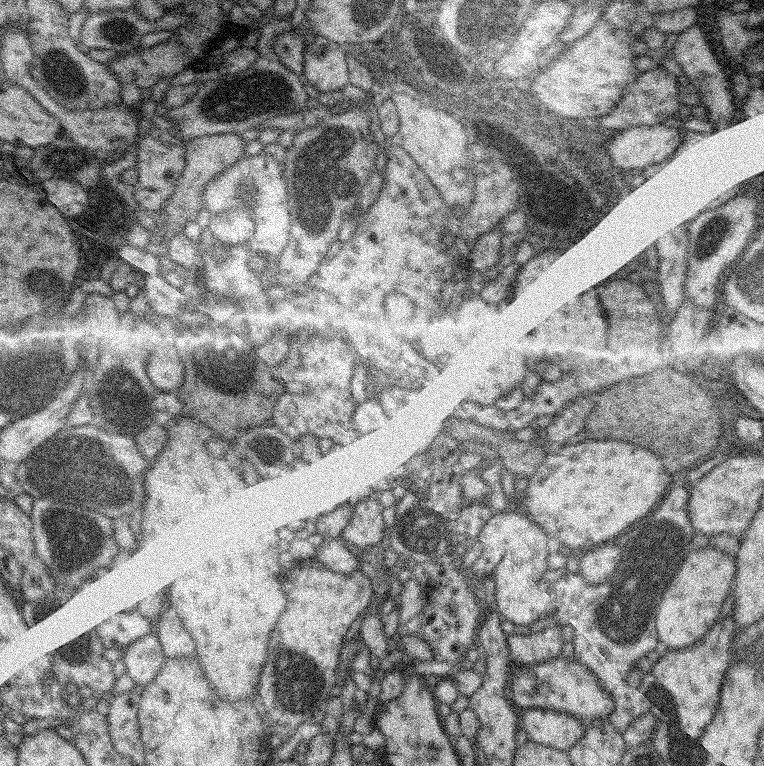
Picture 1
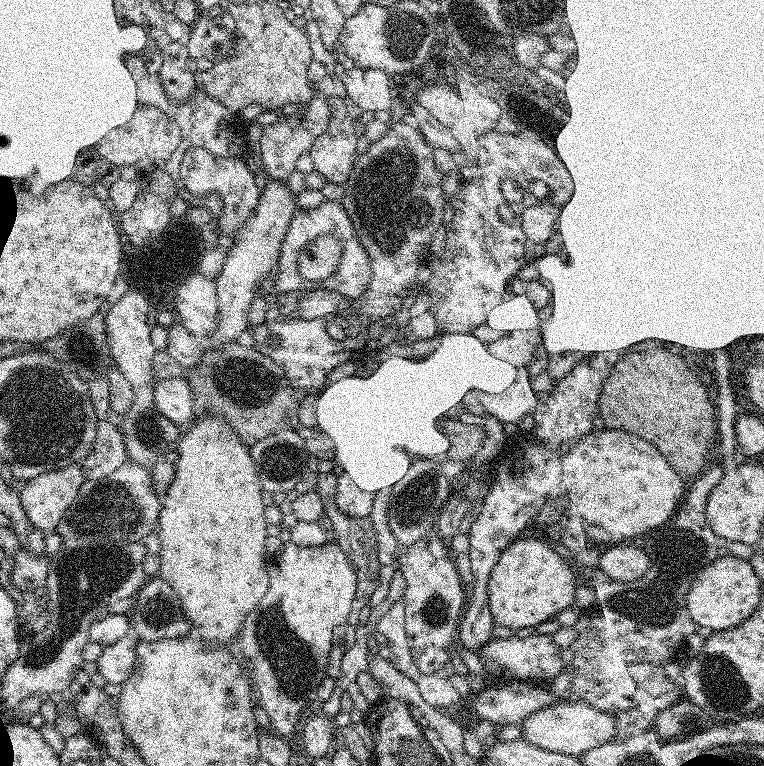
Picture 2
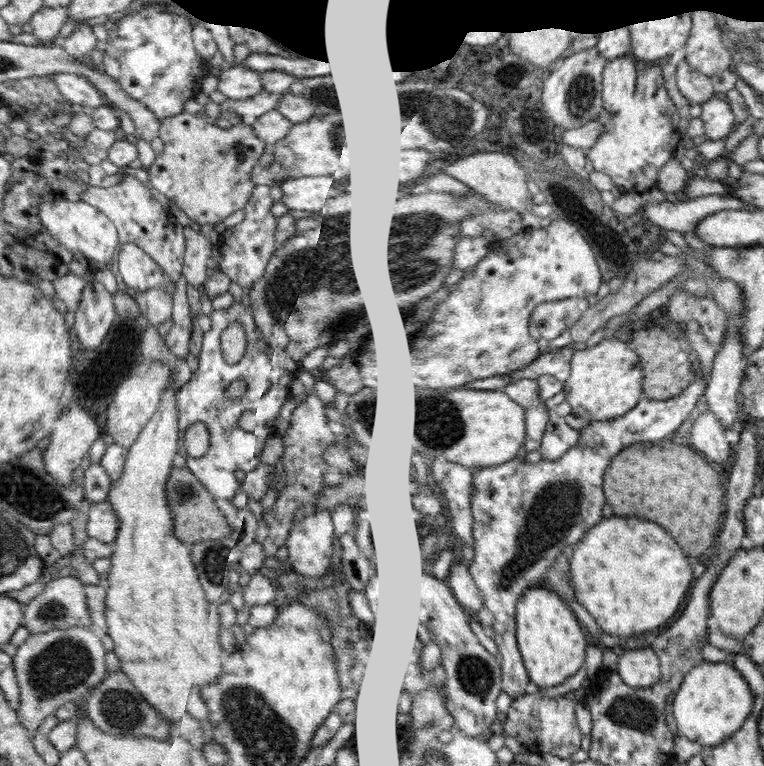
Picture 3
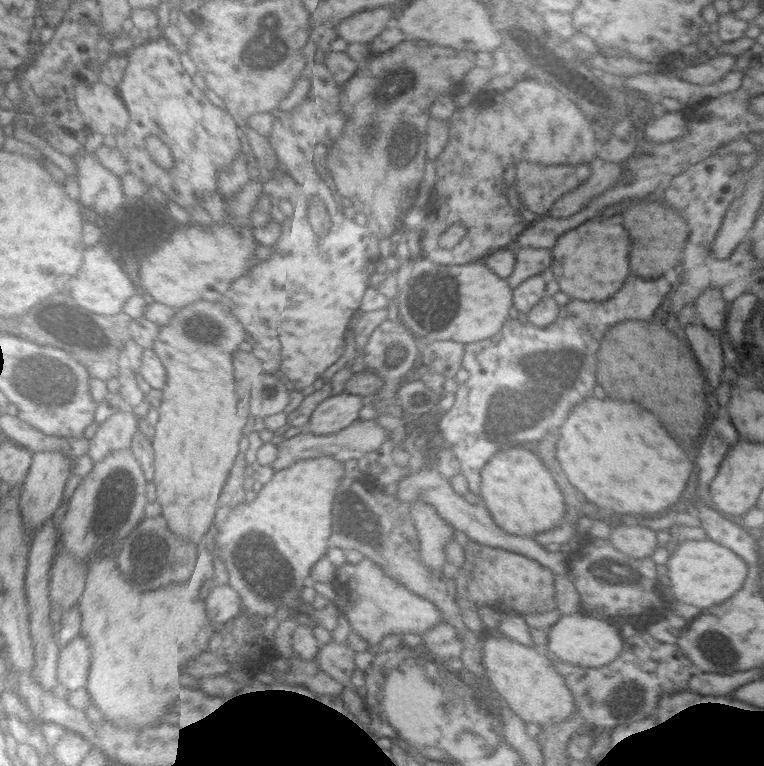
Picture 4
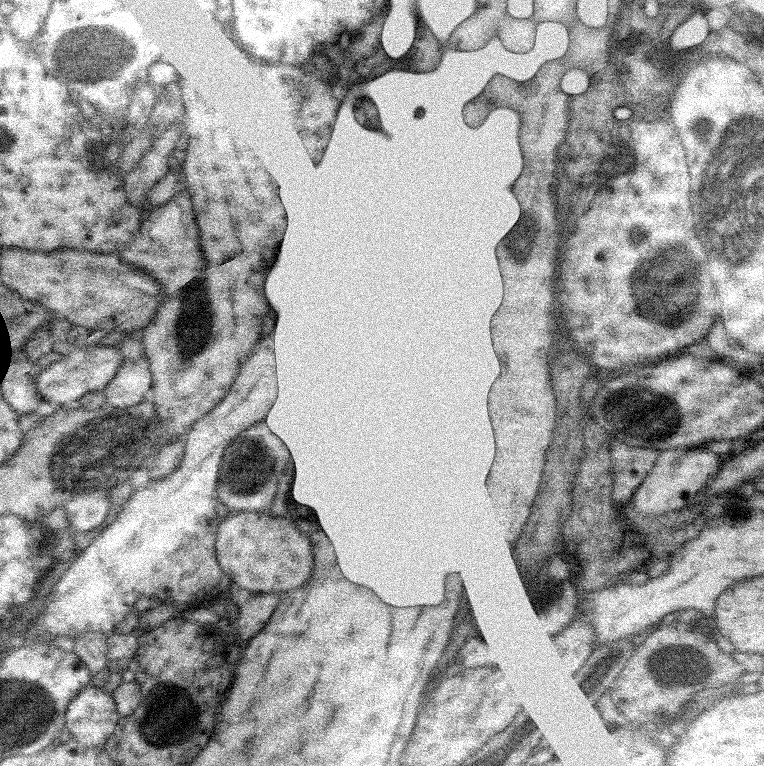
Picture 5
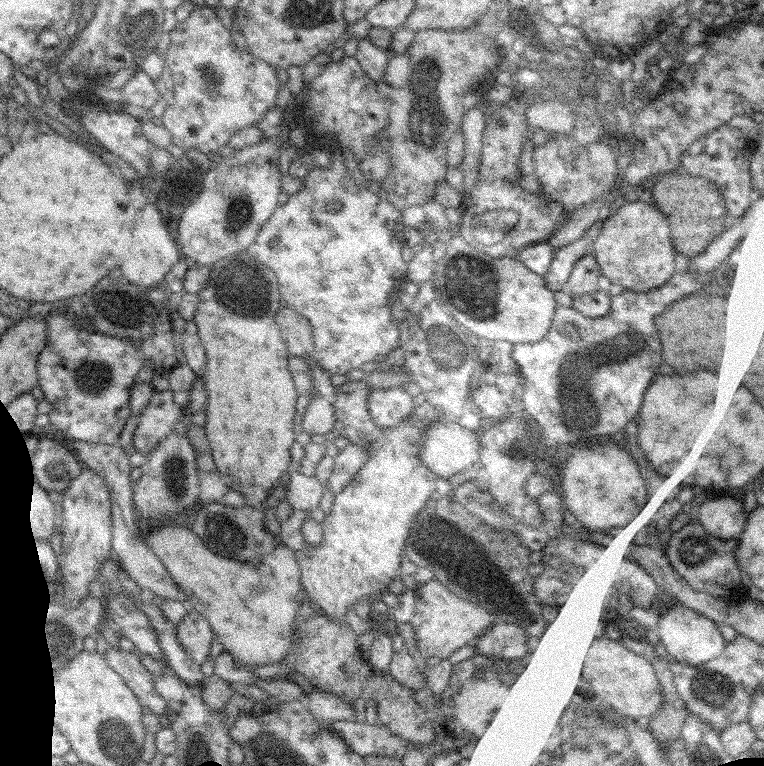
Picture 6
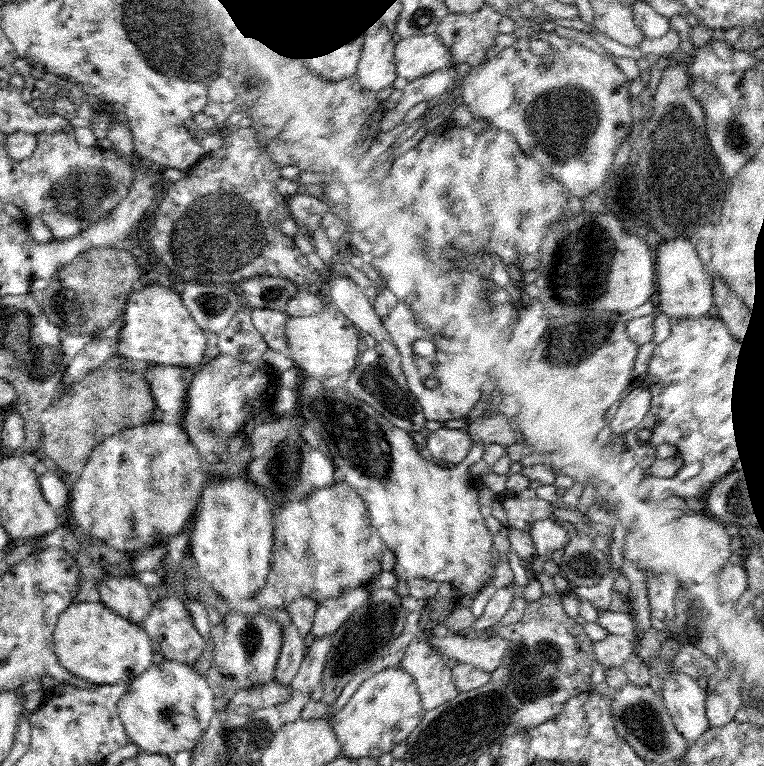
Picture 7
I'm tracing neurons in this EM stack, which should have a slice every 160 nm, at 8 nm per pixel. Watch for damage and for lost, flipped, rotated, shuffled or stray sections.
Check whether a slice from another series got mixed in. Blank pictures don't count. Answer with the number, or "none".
5

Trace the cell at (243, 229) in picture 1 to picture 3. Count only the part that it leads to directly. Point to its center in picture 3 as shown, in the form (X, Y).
(233, 342)

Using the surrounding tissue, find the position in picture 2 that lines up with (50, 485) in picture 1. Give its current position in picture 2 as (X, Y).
(76, 532)

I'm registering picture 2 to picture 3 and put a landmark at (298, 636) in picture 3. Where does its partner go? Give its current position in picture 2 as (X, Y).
(328, 556)

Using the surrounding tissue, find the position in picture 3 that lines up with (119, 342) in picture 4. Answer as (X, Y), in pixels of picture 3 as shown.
(66, 499)

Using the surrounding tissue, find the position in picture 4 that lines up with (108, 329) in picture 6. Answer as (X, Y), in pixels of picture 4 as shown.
(54, 336)

